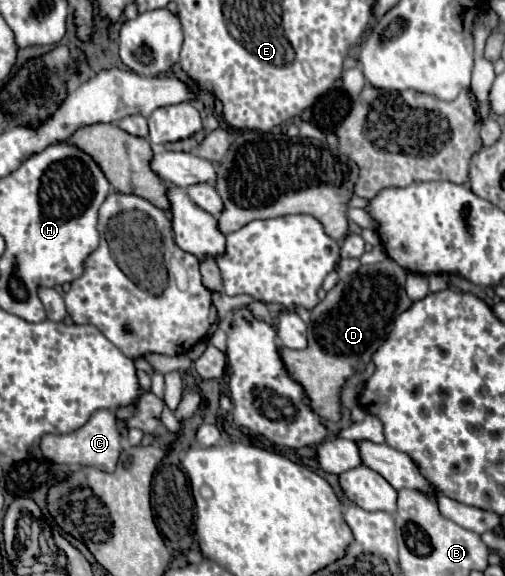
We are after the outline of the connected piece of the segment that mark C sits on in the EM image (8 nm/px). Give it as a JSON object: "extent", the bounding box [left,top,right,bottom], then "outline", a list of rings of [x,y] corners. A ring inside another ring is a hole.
{"extent":[40,410,122,472],"outline":[[[112,410],[96,412],[96,416],[92,416],[92,420],[88,420],[88,424],[84,424],[84,428],[78,428],[76,432],[60,434],[60,436],[54,436],[54,434],[42,436],[40,450],[48,460],[58,464],[94,466],[104,472],[114,472],[118,458],[122,454],[122,434],[118,428],[118,418]]]}

